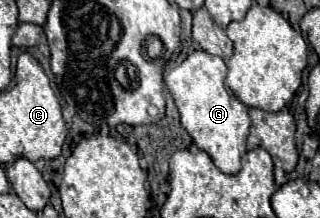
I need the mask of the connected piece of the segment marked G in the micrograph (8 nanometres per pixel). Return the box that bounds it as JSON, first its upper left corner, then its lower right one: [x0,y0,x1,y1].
[164,49,250,175]

